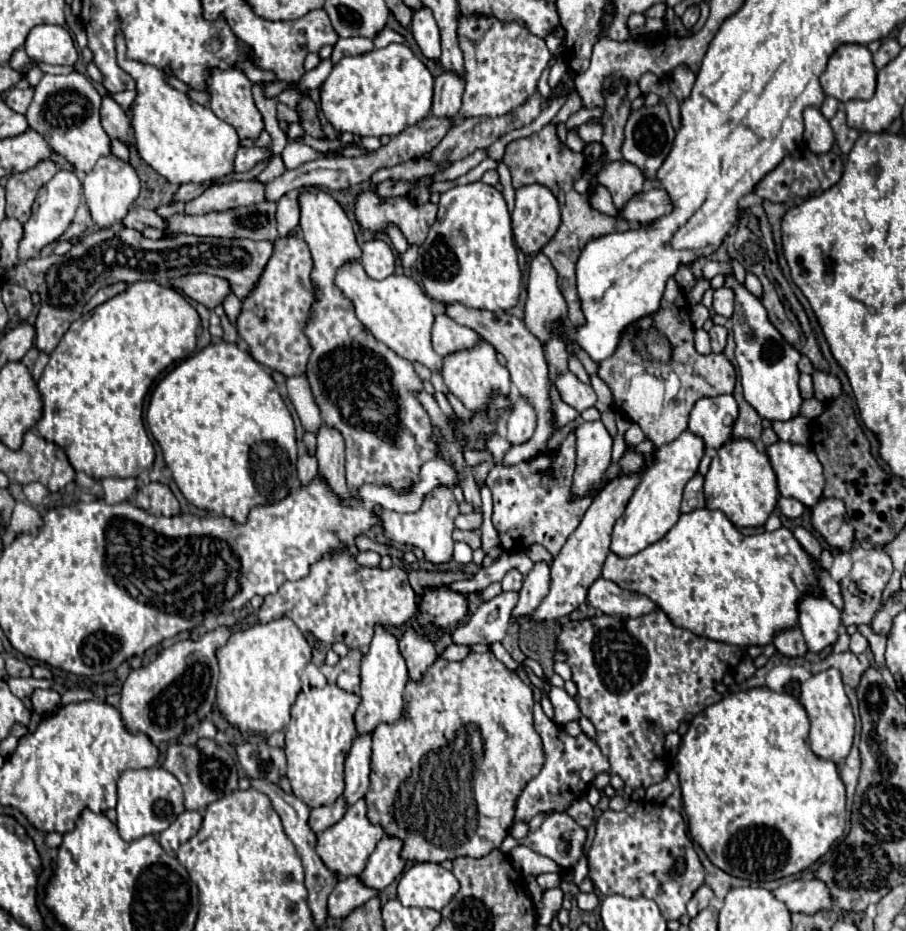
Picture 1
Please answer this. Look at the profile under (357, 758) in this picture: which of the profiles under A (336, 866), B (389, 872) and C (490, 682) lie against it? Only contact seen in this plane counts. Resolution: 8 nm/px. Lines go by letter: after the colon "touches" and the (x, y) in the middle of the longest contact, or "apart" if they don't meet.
A: touches (355, 802)
B: apart
C: touches (370, 766)

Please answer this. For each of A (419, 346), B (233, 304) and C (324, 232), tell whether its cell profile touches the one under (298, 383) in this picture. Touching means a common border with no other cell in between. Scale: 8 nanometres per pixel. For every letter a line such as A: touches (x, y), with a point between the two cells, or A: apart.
A: apart
B: apart
C: touches (313, 399)

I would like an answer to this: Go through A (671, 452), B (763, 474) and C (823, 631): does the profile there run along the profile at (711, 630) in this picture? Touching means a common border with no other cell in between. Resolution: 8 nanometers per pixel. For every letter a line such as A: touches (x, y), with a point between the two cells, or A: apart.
A: touches (650, 544)
B: touches (725, 515)
C: touches (801, 599)

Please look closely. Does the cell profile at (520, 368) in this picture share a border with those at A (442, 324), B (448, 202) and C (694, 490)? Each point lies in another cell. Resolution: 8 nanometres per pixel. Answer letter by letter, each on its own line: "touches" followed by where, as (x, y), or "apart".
A: touches (464, 325)
B: touches (475, 308)
C: apart

